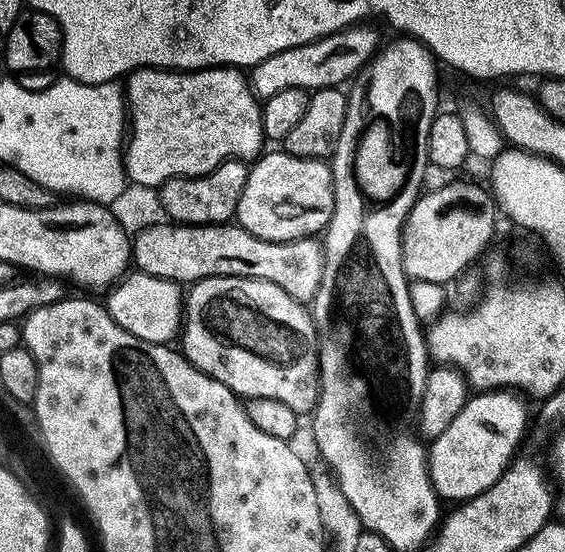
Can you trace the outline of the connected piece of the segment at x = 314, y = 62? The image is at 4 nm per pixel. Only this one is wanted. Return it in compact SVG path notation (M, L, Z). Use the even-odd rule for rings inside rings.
M375 24L351 26L333 36L325 36L313 44L289 48L285 52L277 52L277 56L269 56L269 60L265 60L250 71L251 91L256 98L266 100L277 96L277 92L285 92L289 88L314 92L346 87L371 65L371 61L384 45L385 39L379 35L380 27L367 25Z

